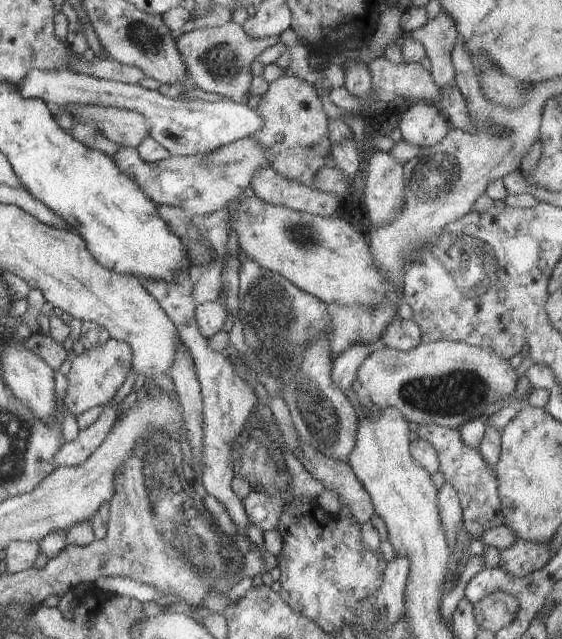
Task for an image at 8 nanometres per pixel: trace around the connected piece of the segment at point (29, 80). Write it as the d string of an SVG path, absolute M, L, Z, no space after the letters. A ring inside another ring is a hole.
M69 69L29 71L17 89L23 97L41 99L51 107L81 104L138 111L148 121L149 137L172 156L194 156L212 152L218 147L252 136L264 124L257 112L250 109L247 103L240 104L233 100L208 102L201 99L187 101L188 99L168 98L157 90L148 90L139 84L102 80Z

